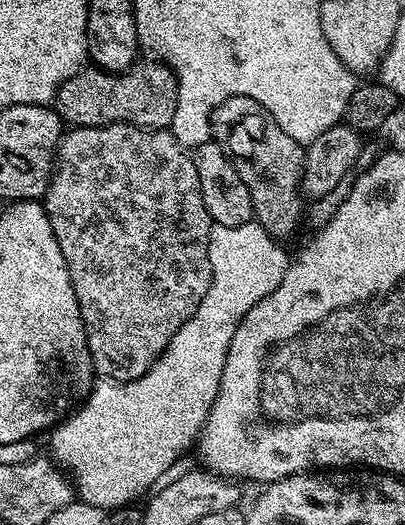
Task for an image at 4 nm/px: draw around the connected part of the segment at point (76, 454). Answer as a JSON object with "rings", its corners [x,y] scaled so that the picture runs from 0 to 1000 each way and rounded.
{"rings":[[[632,421],[578,432],[528,425],[516,446],[521,543],[511,550],[511,566],[491,573],[491,589],[481,589],[469,608],[430,634],[383,695],[373,695],[373,703],[333,726],[281,730],[277,722],[249,722],[232,728],[202,766],[212,768],[128,815],[119,830],[119,865],[133,882],[175,903],[185,943],[198,956],[252,970],[336,960],[336,950],[385,930],[420,903],[415,897],[444,878],[447,865],[484,846],[486,830],[496,827],[521,771],[541,749],[551,695],[560,688],[560,665],[570,657],[570,642],[580,642],[580,627],[590,627],[607,596],[632,577],[649,573],[649,566],[667,562],[689,535],[699,535],[719,486],[694,470],[701,469]]]}

